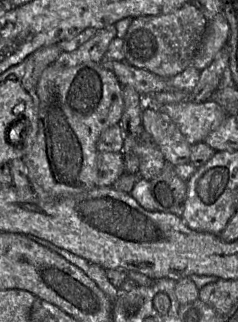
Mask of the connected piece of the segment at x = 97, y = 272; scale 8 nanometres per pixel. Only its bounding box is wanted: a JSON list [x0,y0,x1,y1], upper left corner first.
[27,235,119,302]

